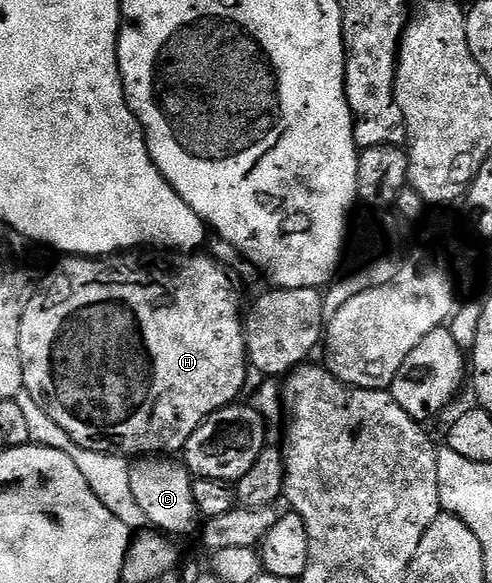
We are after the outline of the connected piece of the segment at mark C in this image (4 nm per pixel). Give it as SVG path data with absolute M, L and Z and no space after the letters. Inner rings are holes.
M148 454L131 464L129 486L133 486L133 498L145 514L147 524L164 534L191 532L197 521L195 485L193 477L182 463L163 454Z

